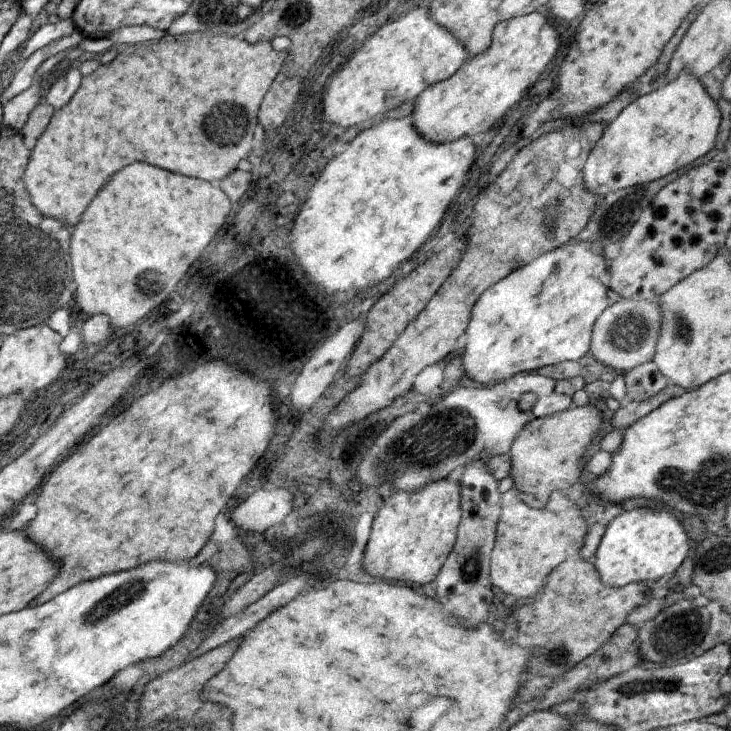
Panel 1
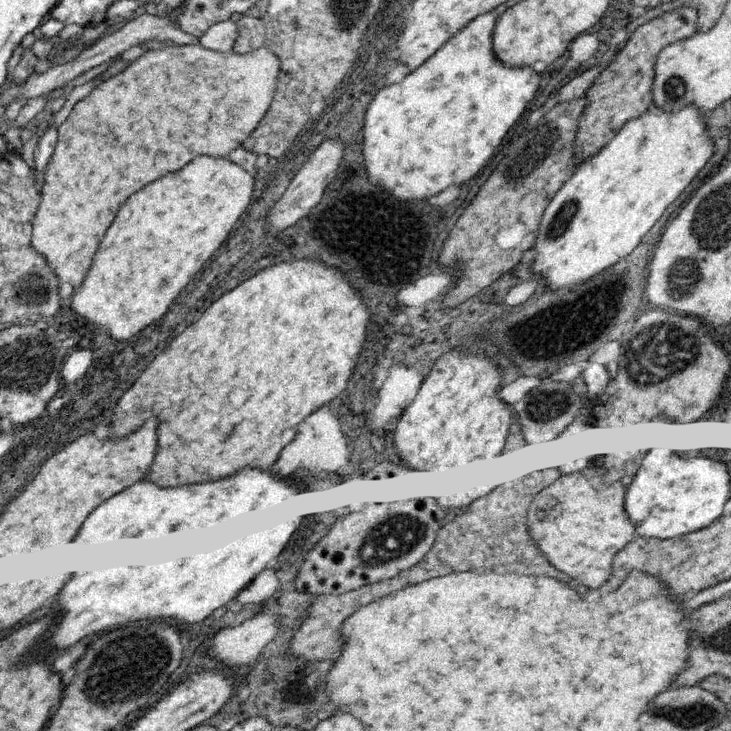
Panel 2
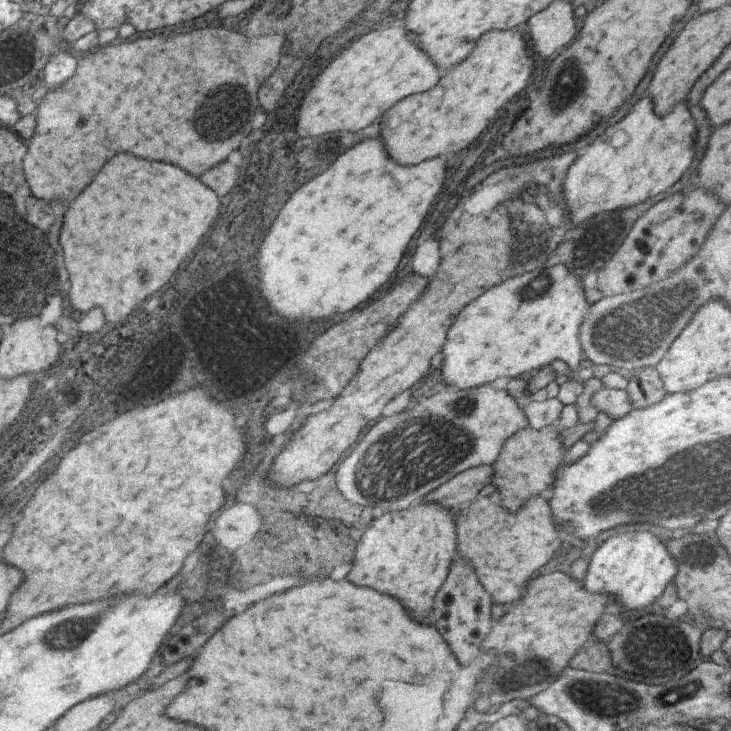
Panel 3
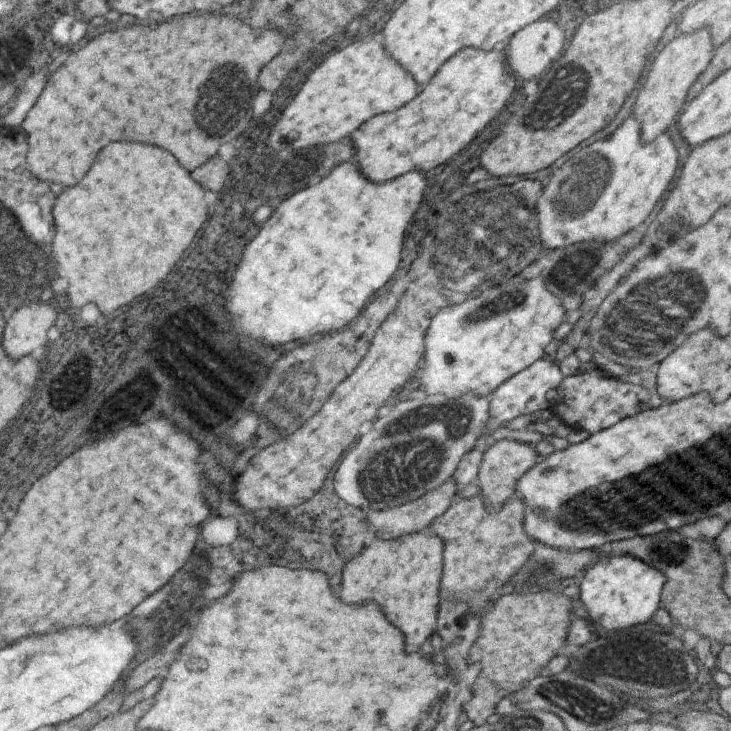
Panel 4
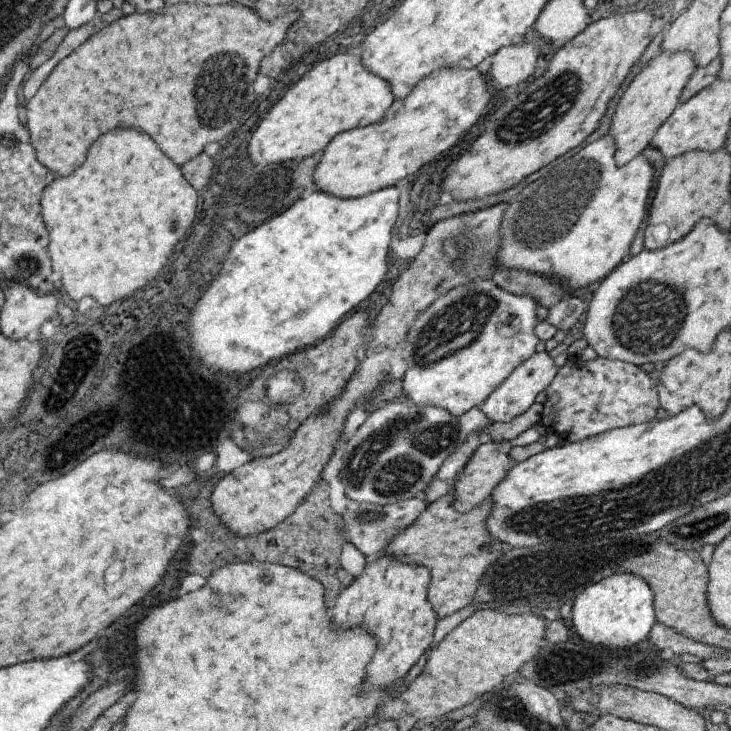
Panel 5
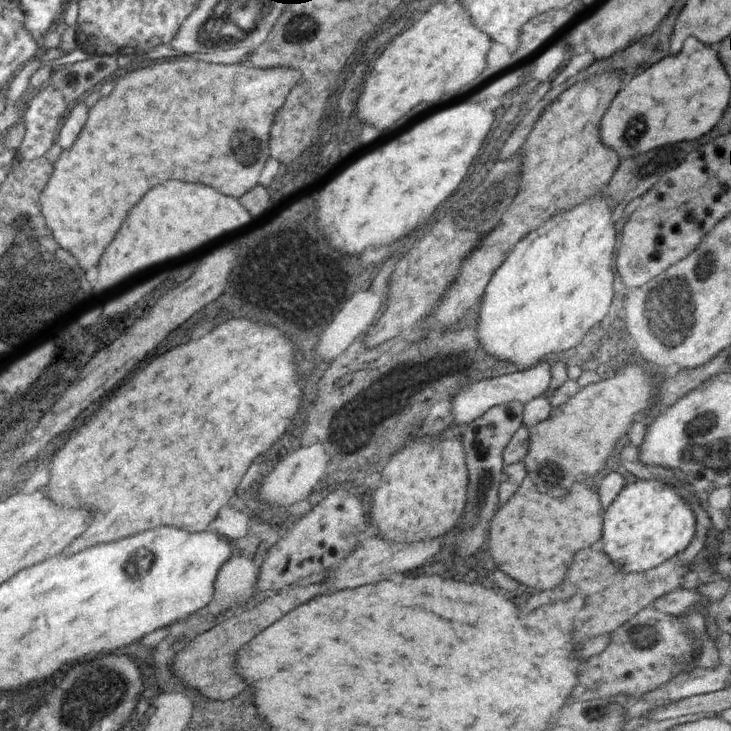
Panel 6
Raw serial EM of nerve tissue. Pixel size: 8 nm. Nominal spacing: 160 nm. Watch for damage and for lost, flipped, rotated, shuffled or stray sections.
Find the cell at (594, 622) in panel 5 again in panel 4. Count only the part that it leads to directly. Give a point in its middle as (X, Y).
(618, 592)

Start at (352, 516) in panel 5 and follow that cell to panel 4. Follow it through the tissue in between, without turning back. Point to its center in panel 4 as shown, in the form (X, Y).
(414, 516)

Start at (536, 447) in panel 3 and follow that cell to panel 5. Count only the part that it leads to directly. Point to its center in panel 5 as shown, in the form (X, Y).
(471, 488)

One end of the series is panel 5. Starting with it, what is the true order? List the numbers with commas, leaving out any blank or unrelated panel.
5, 4, 3, 1, 6, 2

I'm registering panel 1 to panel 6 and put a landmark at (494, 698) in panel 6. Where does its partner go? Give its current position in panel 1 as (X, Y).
(496, 701)

